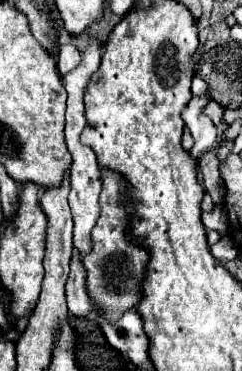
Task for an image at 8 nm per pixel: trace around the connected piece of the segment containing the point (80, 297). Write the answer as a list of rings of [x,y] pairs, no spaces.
[[[77,253],[71,259],[71,273],[65,285],[65,295],[69,313],[73,313],[75,317],[89,317],[93,303],[85,291],[85,267],[81,267],[81,255]]]

